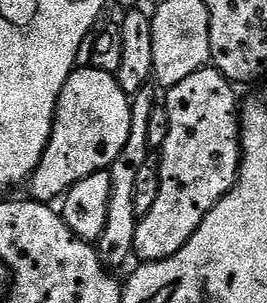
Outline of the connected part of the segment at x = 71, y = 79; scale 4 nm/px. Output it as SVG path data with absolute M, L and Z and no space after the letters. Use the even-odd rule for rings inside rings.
M91 66L77 67L66 78L56 103L56 121L40 164L30 177L31 199L56 202L82 178L112 167L130 138L130 98L118 86L115 75Z

